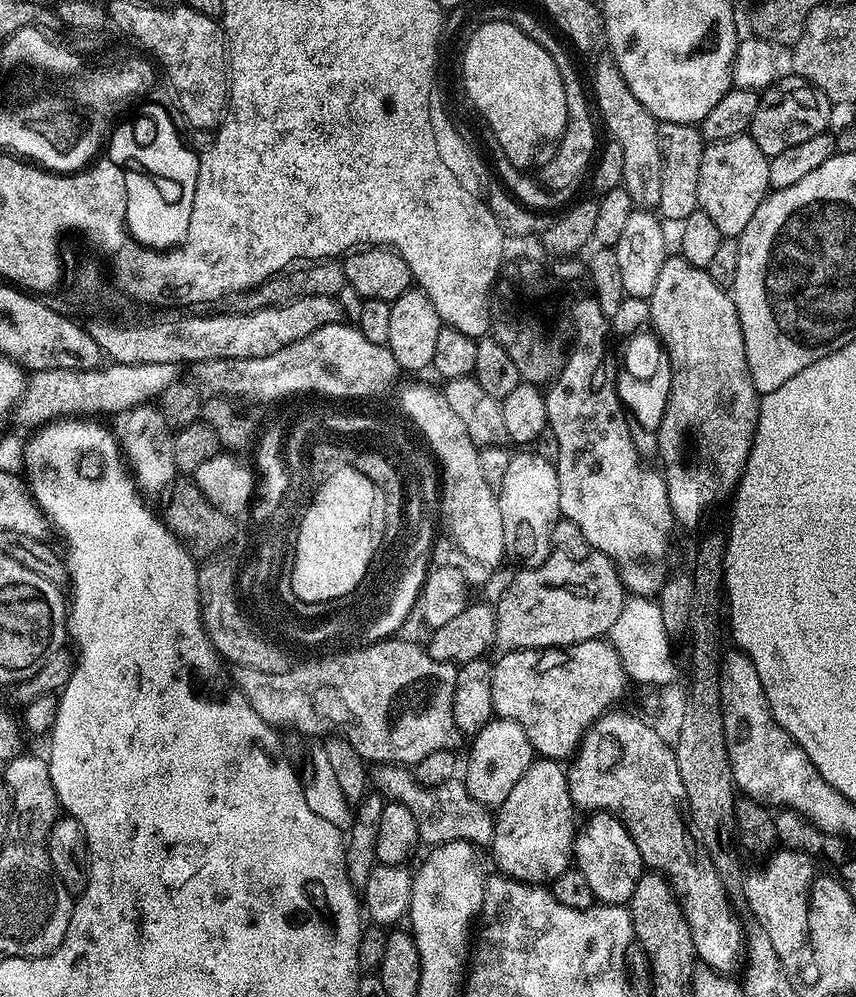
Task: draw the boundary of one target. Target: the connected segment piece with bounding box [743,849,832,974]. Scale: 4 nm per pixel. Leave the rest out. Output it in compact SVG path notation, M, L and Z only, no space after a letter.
M793 849L777 851L765 864L764 870L745 879L748 908L756 915L755 923L766 930L785 972L815 974L816 944L812 944L810 932L812 888L816 888L816 880L828 880L832 874L817 868L817 861L807 853Z

